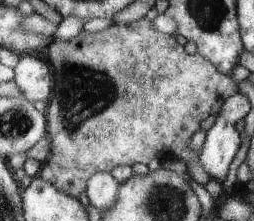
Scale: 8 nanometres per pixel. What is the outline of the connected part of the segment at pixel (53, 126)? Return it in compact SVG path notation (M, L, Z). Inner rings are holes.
M144 18L134 21L128 24L111 25L97 33L81 33L78 37L74 37L71 41L55 40L48 47L48 60L50 65L54 67L54 91L53 97L50 97L48 101L48 108L45 110L45 117L47 120L48 131L47 138L49 139L51 153L48 157L48 161L42 164L39 175L48 181L50 185L54 185L58 191L78 199L89 184L90 177L93 177L96 173L104 173L112 171L112 169L118 166L134 166L136 163L143 163L148 165L153 159L161 161L165 157L173 156L174 158L180 159L189 168L189 177L198 183L198 185L206 185L208 181L212 179L206 169L200 165L200 150L192 150L189 147L191 138L198 132L200 124L210 115L216 116L216 113L220 111L222 105L225 104L230 97L233 97L238 93L238 85L236 81L233 81L229 75L222 74L217 70L217 67L213 65L206 57L197 53L195 55L188 55L182 45L176 43L173 35L165 35L160 33L153 28L152 21L148 21Z

